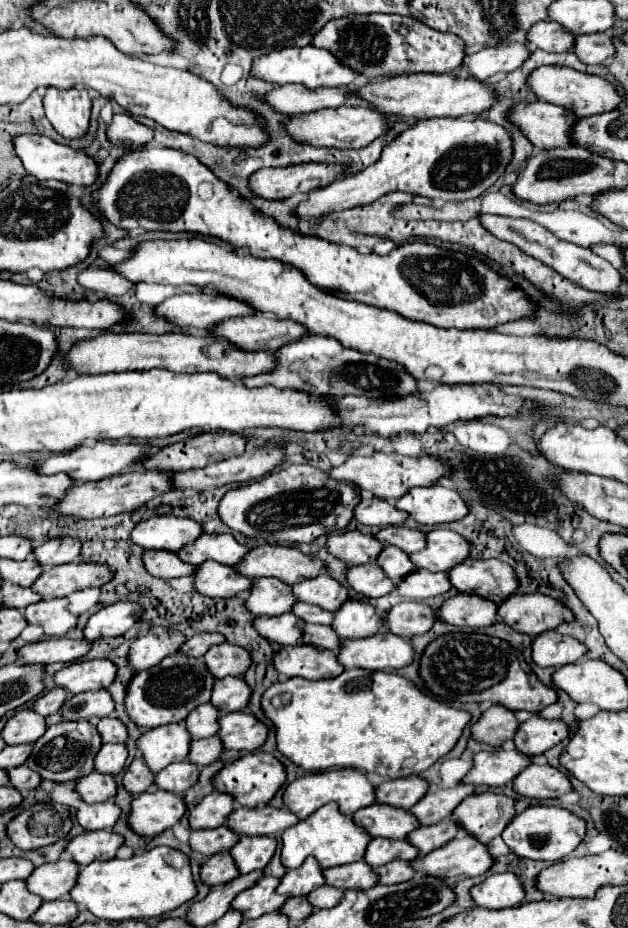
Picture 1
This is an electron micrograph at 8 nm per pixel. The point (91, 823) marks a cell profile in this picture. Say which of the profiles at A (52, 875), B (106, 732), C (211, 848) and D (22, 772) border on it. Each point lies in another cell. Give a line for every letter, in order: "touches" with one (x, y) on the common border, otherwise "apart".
A: apart
B: apart
C: apart
D: apart

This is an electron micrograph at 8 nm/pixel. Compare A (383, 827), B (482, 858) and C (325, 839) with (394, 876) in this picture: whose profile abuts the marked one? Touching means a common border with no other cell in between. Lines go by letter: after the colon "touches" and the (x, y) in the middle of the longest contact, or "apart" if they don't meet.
A: apart
B: touches (412, 867)
C: apart

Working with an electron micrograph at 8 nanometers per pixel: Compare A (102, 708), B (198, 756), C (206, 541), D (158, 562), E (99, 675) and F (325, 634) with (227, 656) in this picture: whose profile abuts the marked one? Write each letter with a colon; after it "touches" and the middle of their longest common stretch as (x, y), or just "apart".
A: apart
B: apart
C: apart
D: apart
E: apart
F: apart

